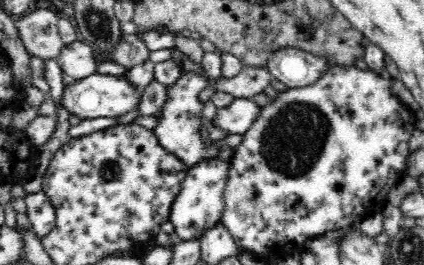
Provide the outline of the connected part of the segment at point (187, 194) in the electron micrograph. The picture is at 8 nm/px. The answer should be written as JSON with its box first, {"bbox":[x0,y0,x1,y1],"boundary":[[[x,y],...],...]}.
{"bbox":[169,155,231,245],"boundary":[[[215,155],[202,158],[188,167],[169,216],[170,222],[175,226],[173,245],[179,240],[199,240],[206,230],[220,221],[225,208],[223,198],[231,164],[229,159]]]}

